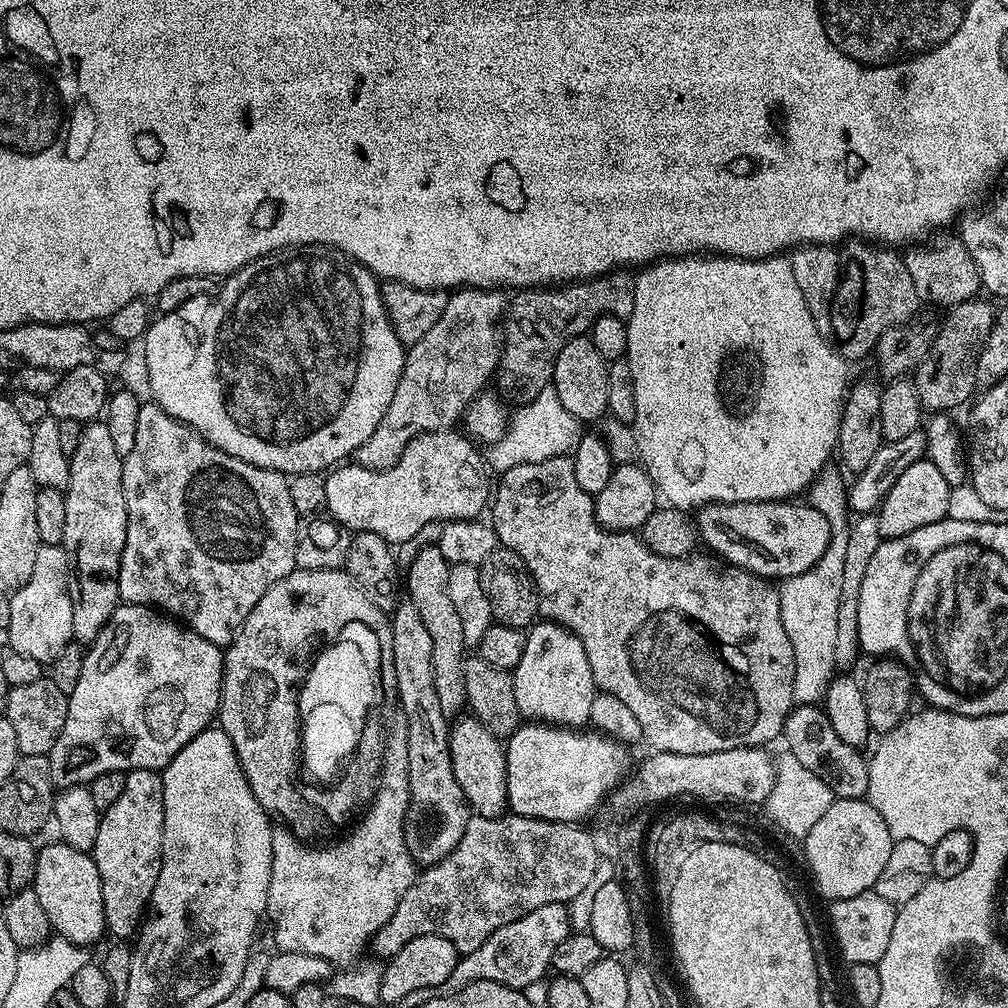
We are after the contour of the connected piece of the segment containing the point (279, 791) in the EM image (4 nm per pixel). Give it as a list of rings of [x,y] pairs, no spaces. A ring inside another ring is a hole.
[[[334,568],[334,600],[320,594],[326,586],[326,576],[312,576],[312,584],[304,582],[302,578],[304,576],[299,576],[294,571],[285,580],[279,580],[277,584],[270,586],[270,590],[262,594],[258,606],[250,610],[246,622],[237,630],[236,637],[224,652],[224,681],[220,691],[218,724],[234,746],[254,798],[269,814],[286,812],[286,806],[291,802],[288,789],[297,782],[296,768],[298,772],[298,757],[301,755],[300,687],[312,661],[325,647],[339,639],[342,628],[349,624],[360,624],[362,630],[369,631],[372,636],[370,644],[375,655],[388,656],[392,653],[392,625],[389,617],[380,612],[378,606],[370,602],[370,598],[356,600],[362,598],[362,590],[352,590],[352,580],[347,572]]]

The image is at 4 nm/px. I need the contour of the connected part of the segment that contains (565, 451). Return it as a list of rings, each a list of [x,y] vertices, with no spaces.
[[[547,384],[536,396],[531,397],[520,412],[511,417],[507,431],[503,438],[489,445],[486,452],[487,465],[503,474],[514,466],[529,464],[530,462],[546,461],[552,457],[565,456],[575,451],[584,434],[582,422],[576,418],[558,399],[557,388]]]

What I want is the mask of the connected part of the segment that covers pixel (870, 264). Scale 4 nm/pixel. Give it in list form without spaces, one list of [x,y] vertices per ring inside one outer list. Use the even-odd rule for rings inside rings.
[[[856,242],[852,248],[852,256],[856,259],[856,264],[860,267],[860,272],[864,275],[864,305],[860,308],[860,317],[856,320],[856,325],[852,328],[852,333],[848,336],[848,341],[844,345],[839,345],[838,351],[845,360],[855,362],[863,356],[873,355],[878,338],[886,334],[899,324],[907,324],[917,319],[916,311],[922,308],[922,301],[918,290],[914,290],[914,282],[910,279],[910,270],[906,270],[906,262],[899,251],[888,246],[877,246],[872,242]]]

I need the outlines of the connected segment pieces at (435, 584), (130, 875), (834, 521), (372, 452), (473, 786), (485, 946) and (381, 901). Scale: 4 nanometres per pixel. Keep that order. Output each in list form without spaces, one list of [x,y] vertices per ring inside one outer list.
[[[437,546],[418,549],[414,560],[406,565],[406,596],[418,610],[418,615],[430,633],[430,643],[434,645],[432,665],[434,690],[438,690],[438,702],[445,716],[456,718],[465,711],[468,702],[464,677],[466,649],[462,638],[462,621],[458,619],[458,610],[454,610],[454,602],[450,602],[449,567],[449,562]]]
[[[139,768],[126,775],[122,795],[105,812],[100,813],[98,838],[91,850],[102,882],[102,910],[104,926],[116,938],[137,935],[145,919],[148,903],[154,894],[162,862],[162,834],[164,833],[163,775],[150,768]]]
[[[832,466],[822,470],[813,480],[808,490],[808,502],[812,507],[819,510],[825,517],[832,530],[831,542],[828,544],[826,554],[810,570],[800,575],[787,577],[779,587],[779,602],[782,610],[782,626],[786,626],[786,638],[790,638],[790,646],[794,646],[794,694],[796,700],[801,704],[816,704],[823,701],[824,691],[828,689],[830,673],[834,665],[834,634],[838,626],[838,599],[843,577],[844,554],[848,538],[848,495],[847,485],[844,484],[841,476],[832,469]]]
[[[458,288],[449,295],[446,310],[442,310],[442,318],[425,336],[422,342],[411,345],[404,357],[404,369],[400,375],[398,386],[394,390],[394,398],[390,398],[390,406],[378,422],[378,430],[358,446],[354,454],[355,463],[361,464],[371,472],[381,472],[393,468],[402,458],[402,450],[415,436],[424,432],[446,432],[455,429],[461,423],[465,410],[470,402],[485,389],[488,379],[497,375],[500,367],[500,349],[502,347],[502,321],[506,315],[503,291],[496,288]]]
[[[464,714],[451,725],[448,746],[454,778],[458,778],[458,786],[462,786],[469,809],[482,818],[498,818],[505,815],[508,812],[506,754],[501,737],[490,734],[490,730],[486,730],[475,716]]]
[[[567,903],[539,906],[538,910],[527,912],[522,918],[494,930],[490,938],[486,938],[486,942],[478,946],[478,950],[461,955],[454,974],[450,974],[450,978],[444,983],[443,991],[455,992],[458,988],[473,984],[475,980],[489,980],[521,990],[531,984],[541,983],[549,975],[558,944],[569,933]]]
[[[396,714],[387,721],[384,738],[384,761],[380,768],[375,796],[367,805],[364,817],[356,824],[349,836],[337,844],[325,848],[311,848],[303,844],[301,837],[291,827],[273,827],[272,865],[270,866],[270,890],[268,891],[267,915],[276,919],[276,948],[282,952],[310,952],[333,962],[348,960],[355,952],[369,947],[376,931],[398,910],[402,894],[410,890],[416,881],[418,865],[408,853],[404,837],[404,819],[412,799],[408,777],[408,717]]]

